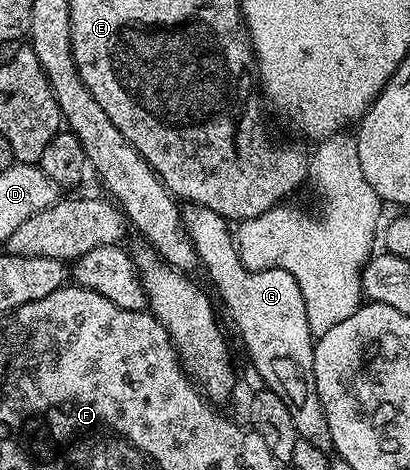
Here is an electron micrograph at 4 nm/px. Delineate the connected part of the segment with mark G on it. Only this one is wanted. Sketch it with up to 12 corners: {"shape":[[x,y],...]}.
{"shape":[[228,219],[183,229],[298,437],[334,446],[297,280],[247,270]]}

